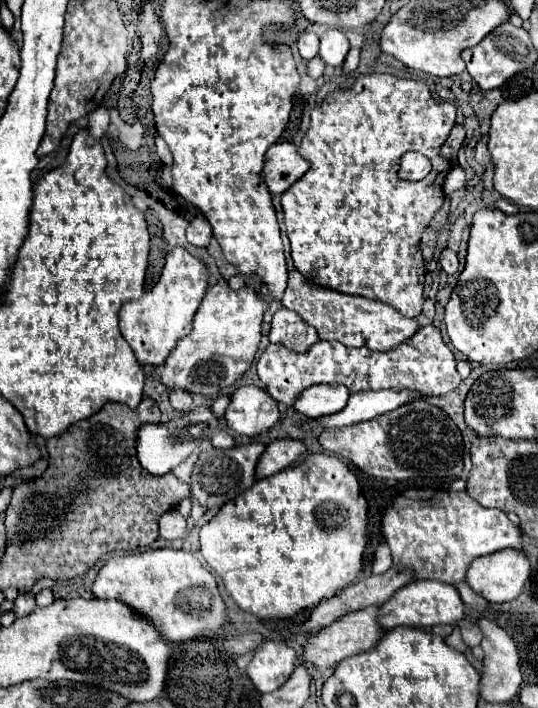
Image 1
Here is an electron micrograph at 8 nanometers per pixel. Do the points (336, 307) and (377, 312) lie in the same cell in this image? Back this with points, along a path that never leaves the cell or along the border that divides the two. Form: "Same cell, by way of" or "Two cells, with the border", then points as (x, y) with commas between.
Same cell, by way of (345, 298), (371, 308)

